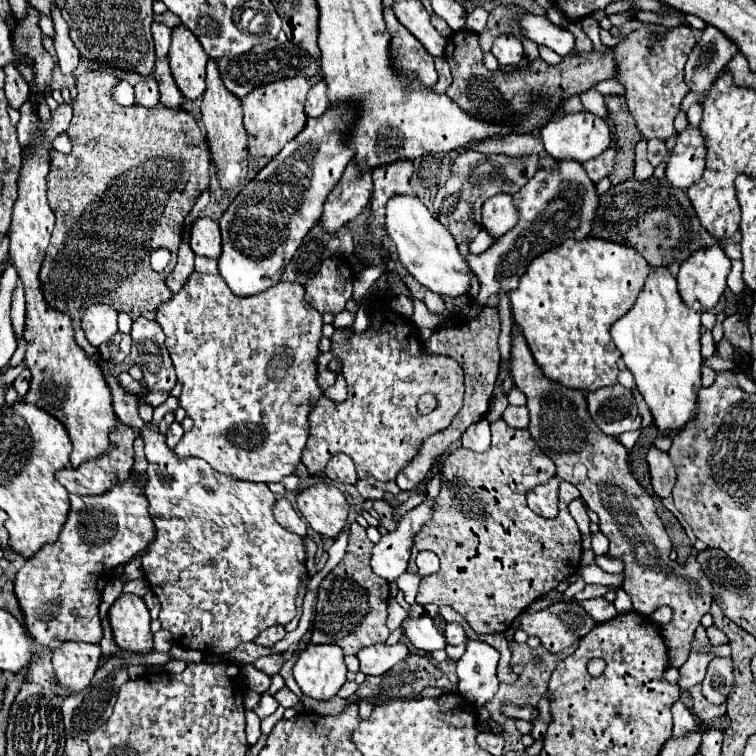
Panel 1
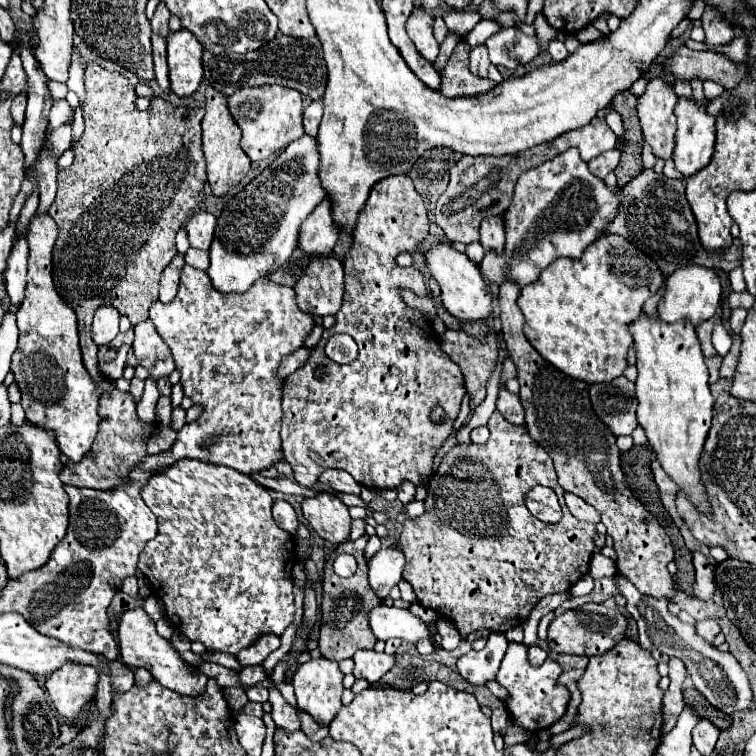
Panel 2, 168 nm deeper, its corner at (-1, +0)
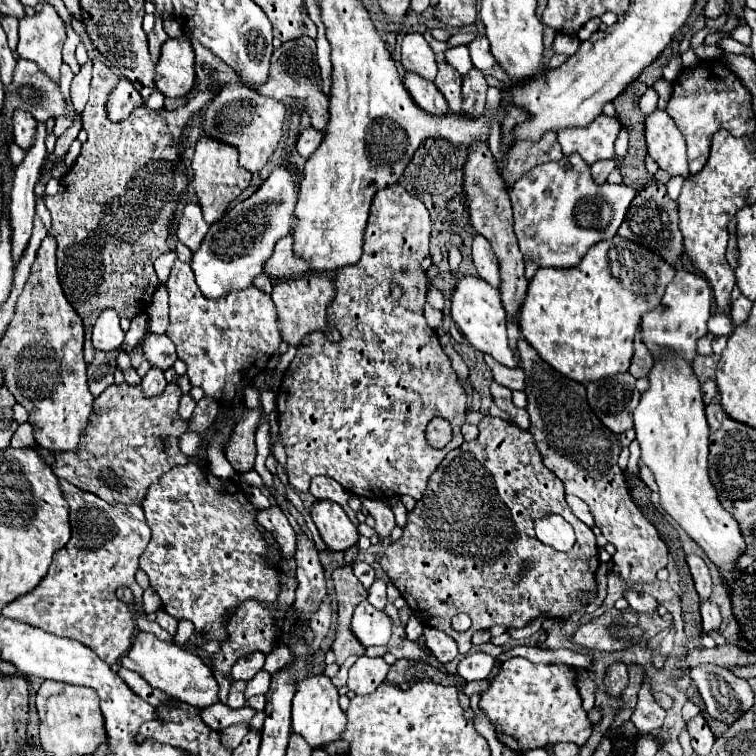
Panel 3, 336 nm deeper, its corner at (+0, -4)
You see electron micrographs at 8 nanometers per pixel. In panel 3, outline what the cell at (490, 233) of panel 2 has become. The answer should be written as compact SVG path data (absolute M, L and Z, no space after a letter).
M475 235L475 239L473 239L473 263L483 281L487 281L493 287L501 285L499 261L497 261L489 241L483 235Z

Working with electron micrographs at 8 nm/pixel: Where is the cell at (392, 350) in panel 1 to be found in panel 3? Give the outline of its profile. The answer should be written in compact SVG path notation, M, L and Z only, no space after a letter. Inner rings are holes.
M399 183L375 193L365 229L363 255L357 265L337 271L335 299L327 307L327 323L337 327L343 339L329 343L323 331L307 333L277 391L279 437L287 453L287 475L293 489L309 491L311 479L325 475L359 497L389 499L409 495L419 501L427 489L429 475L451 449L463 443L459 429L467 413L465 389L449 357L443 353L437 333L423 317L427 281L421 261L429 253L429 237L429 211L417 197L409 195ZM393 285L401 287L401 299L391 295ZM433 417L447 419L453 429L453 439L443 449L433 449L425 439L425 427Z

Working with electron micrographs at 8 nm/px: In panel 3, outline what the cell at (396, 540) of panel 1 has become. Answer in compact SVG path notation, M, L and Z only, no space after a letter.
M377 579L377 581L373 583L373 587L369 589L369 597L367 597L367 601L369 601L375 609L379 609L379 611L383 611L385 605L387 605L385 589L387 589L387 585L385 585L381 579Z

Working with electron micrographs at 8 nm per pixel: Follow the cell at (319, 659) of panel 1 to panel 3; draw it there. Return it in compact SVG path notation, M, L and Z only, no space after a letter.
M311 675L297 685L297 693L293 697L293 717L291 717L291 731L301 735L313 749L323 749L327 743L339 741L341 733L345 731L347 717L337 703L339 695L335 685L325 675Z

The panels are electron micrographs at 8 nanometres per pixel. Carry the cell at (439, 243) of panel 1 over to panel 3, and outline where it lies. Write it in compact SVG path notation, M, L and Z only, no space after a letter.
M463 277L451 295L451 315L453 315L453 321L461 327L467 341L477 351L491 355L497 363L501 363L509 369L521 367L521 361L517 359L517 355L511 351L511 347L507 343L507 327L505 327L507 313L505 313L503 303L501 303L499 289L487 285L479 277Z

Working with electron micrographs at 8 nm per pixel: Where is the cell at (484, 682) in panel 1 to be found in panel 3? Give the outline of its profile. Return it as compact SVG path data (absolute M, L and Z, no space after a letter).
M469 653L457 665L457 675L465 681L483 681L489 677L495 659L487 653Z

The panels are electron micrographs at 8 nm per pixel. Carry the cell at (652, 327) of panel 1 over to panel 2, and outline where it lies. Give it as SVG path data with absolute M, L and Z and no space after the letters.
M640 315L628 325L628 331L634 339L634 351L636 351L636 367L638 367L638 379L636 379L636 399L638 399L638 423L646 429L646 437L650 447L656 451L656 459L664 467L664 471L678 483L682 491L688 493L690 501L698 507L698 511L706 511L706 493L704 485L700 483L700 469L698 459L704 447L706 433L710 429L712 421L712 405L714 399L710 395L708 387L708 369L704 363L704 353L700 339L696 335L694 325L688 319L680 319L676 323L666 323L660 317Z

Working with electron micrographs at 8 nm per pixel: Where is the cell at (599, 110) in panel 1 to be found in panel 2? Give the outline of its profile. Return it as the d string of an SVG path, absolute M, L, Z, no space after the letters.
M610 109L610 113L606 115L606 123L608 123L608 127L616 133L616 137L622 137L622 133L624 133L622 119L620 119L620 115L618 115L614 109Z

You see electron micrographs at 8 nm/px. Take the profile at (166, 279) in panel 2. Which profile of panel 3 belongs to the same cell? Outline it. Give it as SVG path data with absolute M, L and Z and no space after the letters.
M157 287L153 301L147 309L151 321L147 323L147 333L165 333L167 325L169 325L169 303L167 303L167 289L165 287Z

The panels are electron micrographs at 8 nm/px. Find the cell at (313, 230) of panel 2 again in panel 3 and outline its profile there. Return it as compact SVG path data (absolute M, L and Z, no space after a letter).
M289 235L277 241L273 255L263 263L263 273L271 281L297 279L297 277L303 277L307 273L307 261L295 257L293 241Z

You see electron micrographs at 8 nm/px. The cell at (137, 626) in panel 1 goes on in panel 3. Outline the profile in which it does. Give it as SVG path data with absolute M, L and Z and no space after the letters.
M145 631L137 633L131 649L121 657L121 665L139 673L155 689L161 689L163 693L169 693L169 697L179 699L181 703L187 703L191 707L203 709L219 703L219 685L211 669L191 651L177 647L173 643L165 643L151 633L145 633Z

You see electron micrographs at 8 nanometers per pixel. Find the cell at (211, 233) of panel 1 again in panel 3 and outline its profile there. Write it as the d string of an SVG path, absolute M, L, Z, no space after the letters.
M187 203L181 211L181 219L177 223L177 239L187 245L191 251L199 249L199 241L205 237L209 225L203 221L201 209L197 203Z

